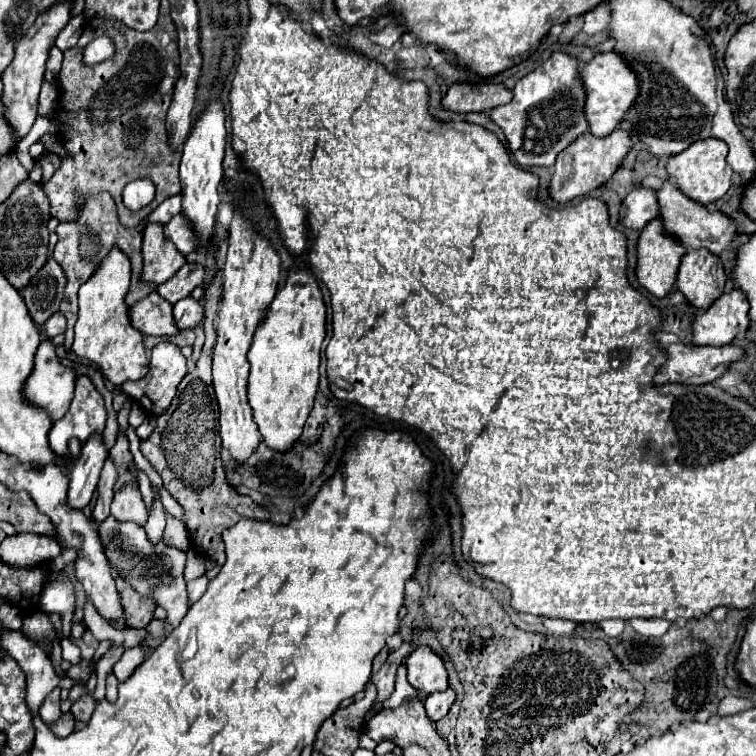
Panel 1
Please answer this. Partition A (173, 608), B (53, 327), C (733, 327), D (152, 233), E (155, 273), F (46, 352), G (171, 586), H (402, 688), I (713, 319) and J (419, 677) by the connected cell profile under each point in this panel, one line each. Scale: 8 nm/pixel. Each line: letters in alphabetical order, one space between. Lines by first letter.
A G
B
C I
D E
F
H
J

